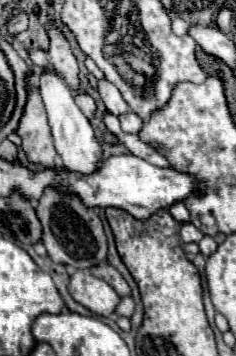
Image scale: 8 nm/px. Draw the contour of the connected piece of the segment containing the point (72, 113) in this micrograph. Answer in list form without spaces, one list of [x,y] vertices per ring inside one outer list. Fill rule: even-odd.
[[[42,70],[40,78],[38,78],[38,88],[40,88],[42,102],[46,106],[46,112],[48,112],[48,120],[50,120],[50,128],[52,128],[52,138],[54,138],[54,148],[62,156],[64,166],[68,170],[74,170],[74,172],[80,172],[80,174],[92,174],[94,170],[98,170],[100,160],[102,160],[100,144],[98,144],[98,140],[94,136],[94,130],[92,130],[88,118],[76,106],[74,92],[52,70]]]

